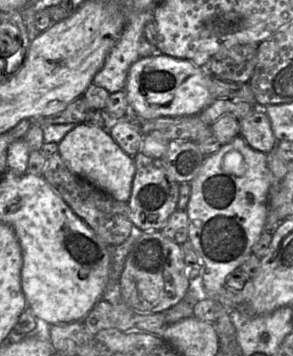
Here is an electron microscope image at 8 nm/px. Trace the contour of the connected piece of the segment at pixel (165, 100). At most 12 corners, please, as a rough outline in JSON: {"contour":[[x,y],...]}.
{"contour":[[161,53],[127,75],[144,119],[198,115],[211,104],[206,68]]}

